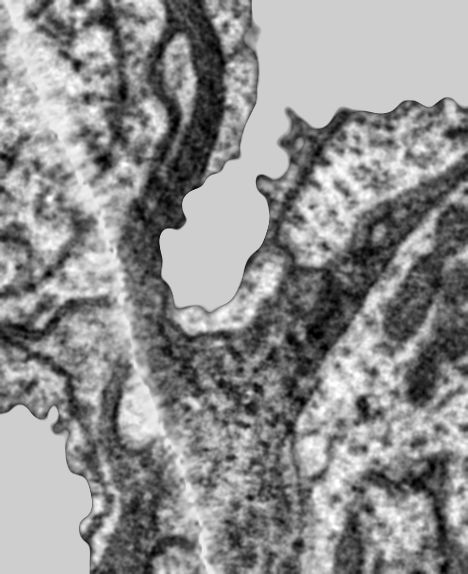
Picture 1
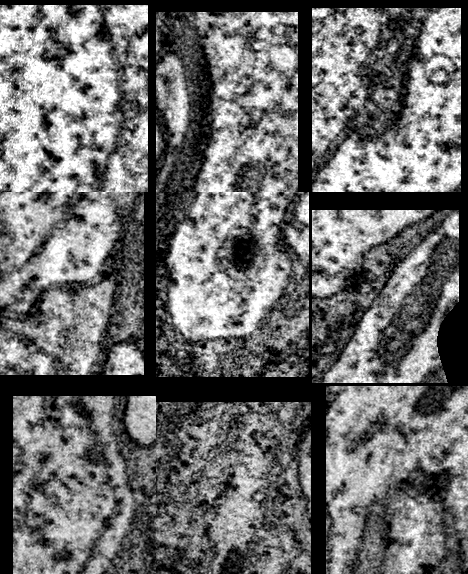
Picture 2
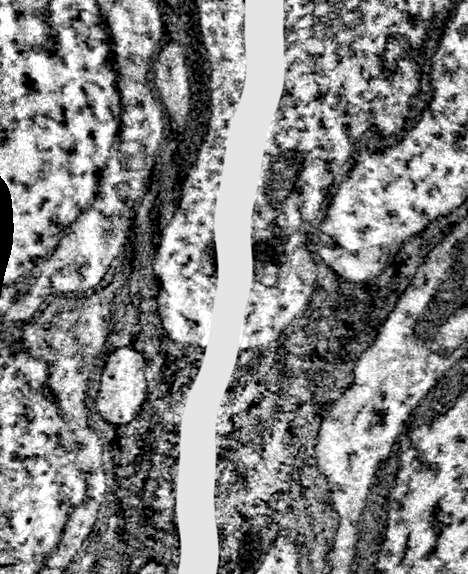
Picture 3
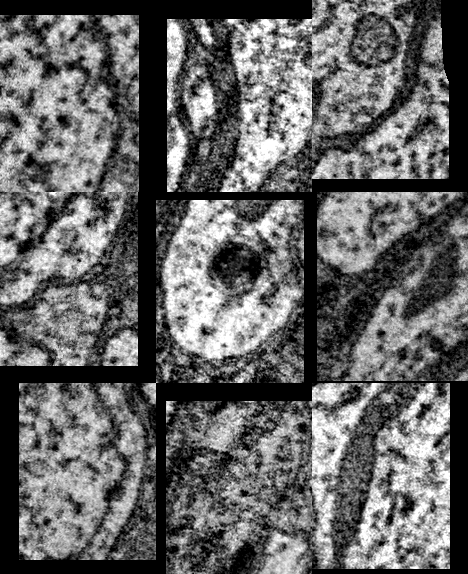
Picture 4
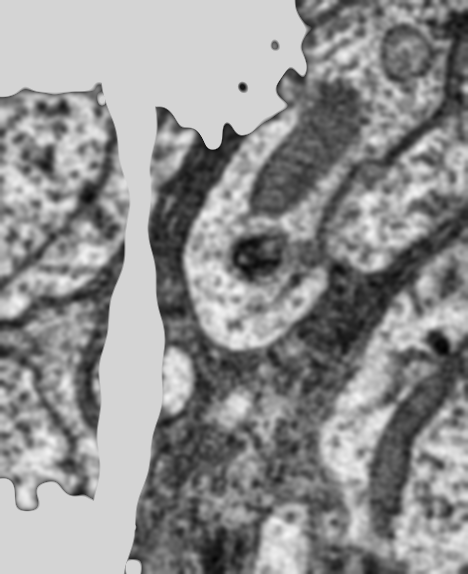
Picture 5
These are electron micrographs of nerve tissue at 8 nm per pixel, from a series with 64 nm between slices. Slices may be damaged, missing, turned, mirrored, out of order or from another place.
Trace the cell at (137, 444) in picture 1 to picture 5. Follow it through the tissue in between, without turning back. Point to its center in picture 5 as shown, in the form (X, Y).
(175, 378)

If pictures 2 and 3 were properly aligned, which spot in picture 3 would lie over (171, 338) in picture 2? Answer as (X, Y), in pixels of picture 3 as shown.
(159, 343)

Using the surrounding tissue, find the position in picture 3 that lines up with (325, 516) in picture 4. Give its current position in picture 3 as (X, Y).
(354, 523)

